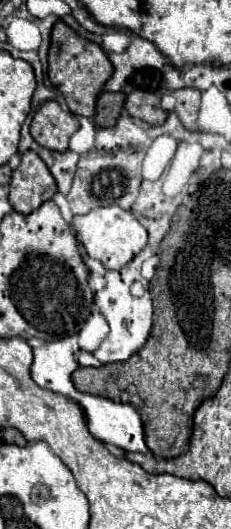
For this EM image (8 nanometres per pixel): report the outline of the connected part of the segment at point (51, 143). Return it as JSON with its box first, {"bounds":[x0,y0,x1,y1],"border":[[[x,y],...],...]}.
{"bounds":[30,100,80,152],"border":[[[48,100],[36,112],[30,134],[40,146],[56,152],[66,152],[68,140],[78,130],[78,126],[80,124],[72,112],[64,110],[56,100]]]}

